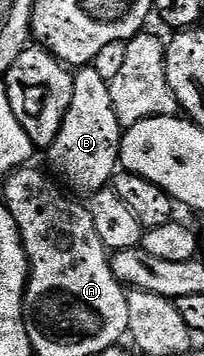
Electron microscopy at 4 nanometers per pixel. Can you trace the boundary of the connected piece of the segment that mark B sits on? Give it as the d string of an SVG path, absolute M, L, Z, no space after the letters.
M94 66L81 68L75 74L74 88L72 89L72 105L64 117L64 125L60 125L60 133L56 141L48 148L50 163L65 178L63 186L80 197L89 197L109 186L120 167L120 147L124 128L116 117L116 109L112 105L112 93L107 79L96 73Z

